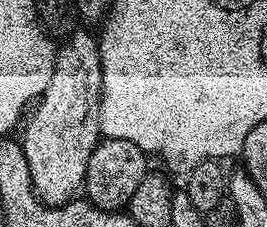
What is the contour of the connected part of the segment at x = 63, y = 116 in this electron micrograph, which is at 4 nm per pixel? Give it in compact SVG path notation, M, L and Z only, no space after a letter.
M75 28L57 47L50 67L48 88L40 92L38 107L20 135L22 151L28 160L34 190L47 206L63 206L83 189L92 152L100 141L102 101L102 47L88 31Z

